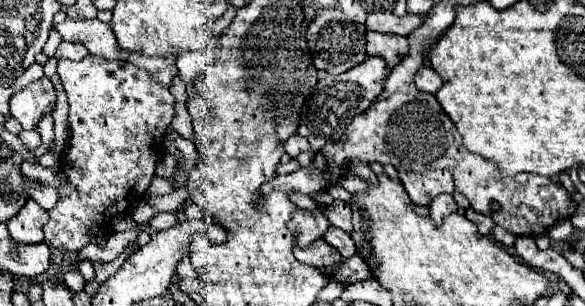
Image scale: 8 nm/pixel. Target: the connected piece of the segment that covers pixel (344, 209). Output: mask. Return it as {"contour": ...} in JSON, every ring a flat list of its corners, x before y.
{"contour":[[334,202,328,206,328,220,332,226,344,230,350,234,352,228,352,210,350,210,350,204,344,204,344,202]]}

